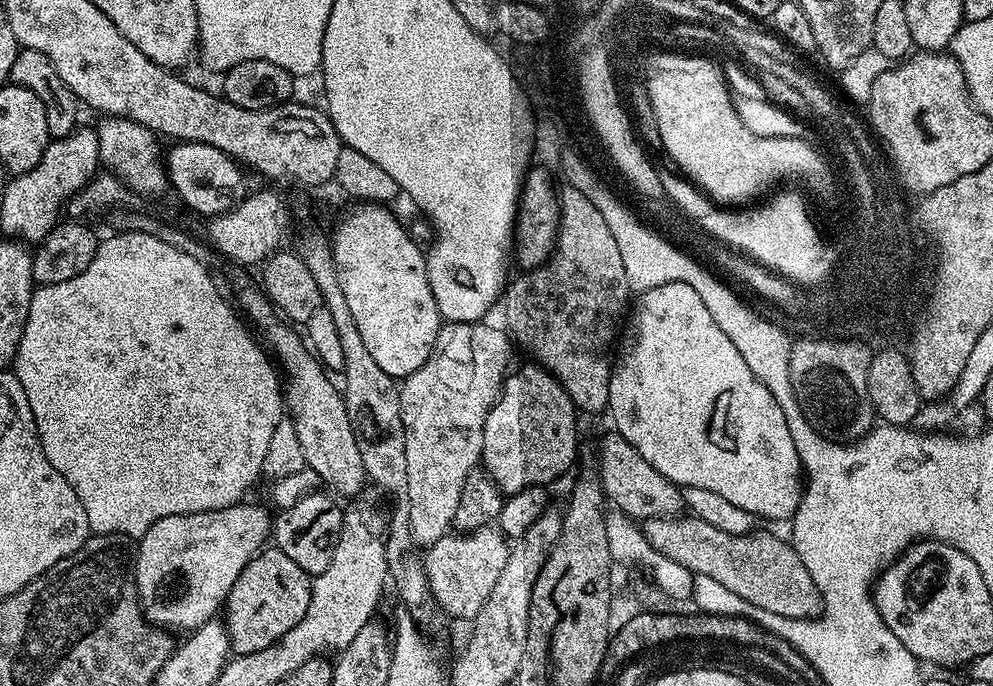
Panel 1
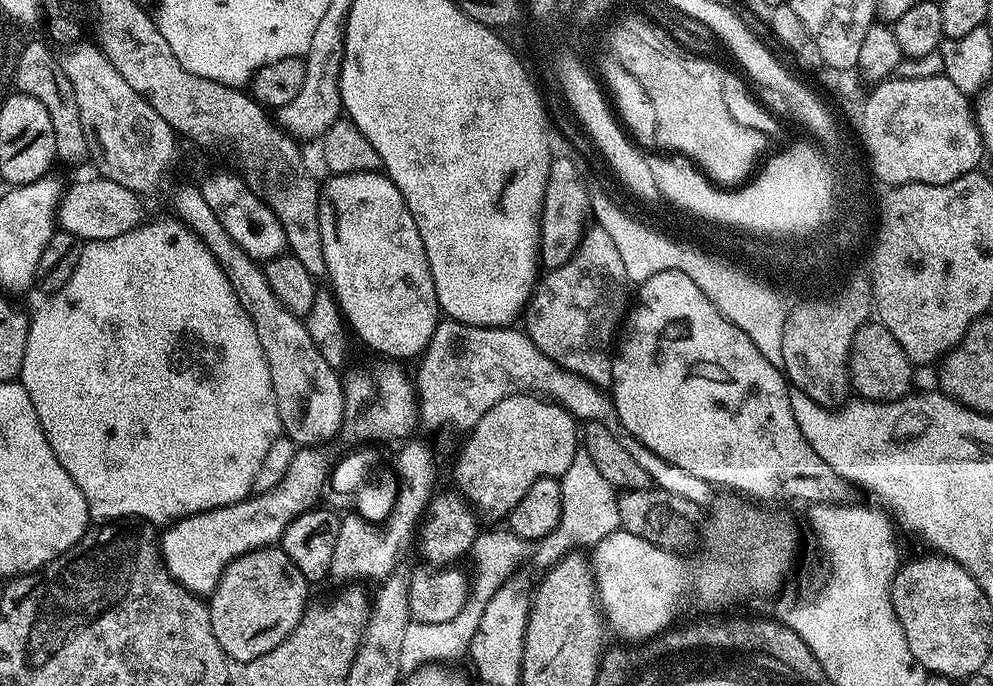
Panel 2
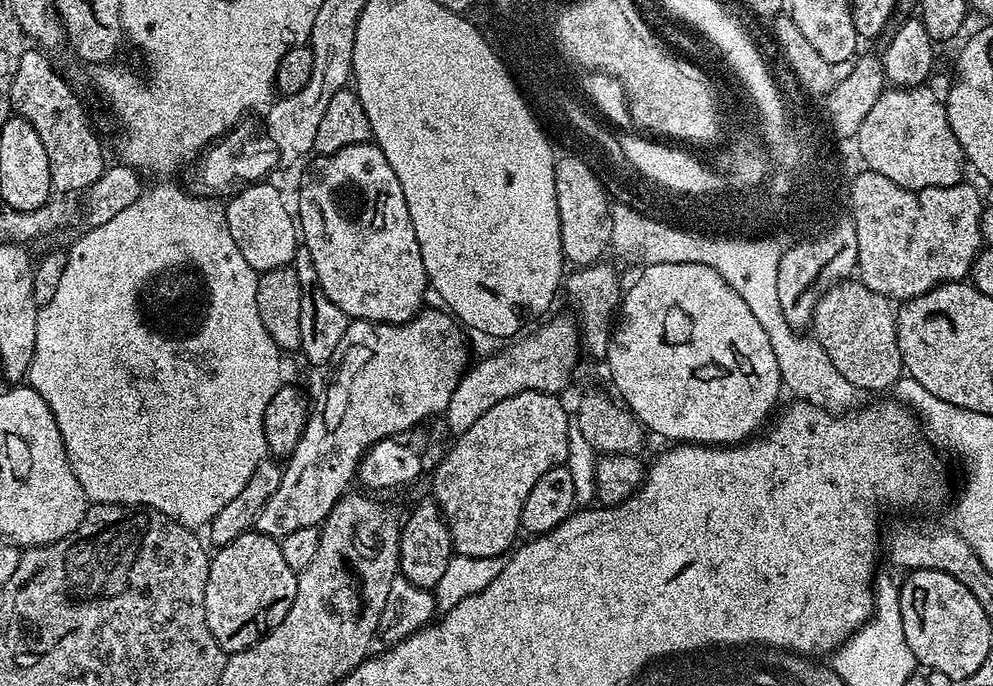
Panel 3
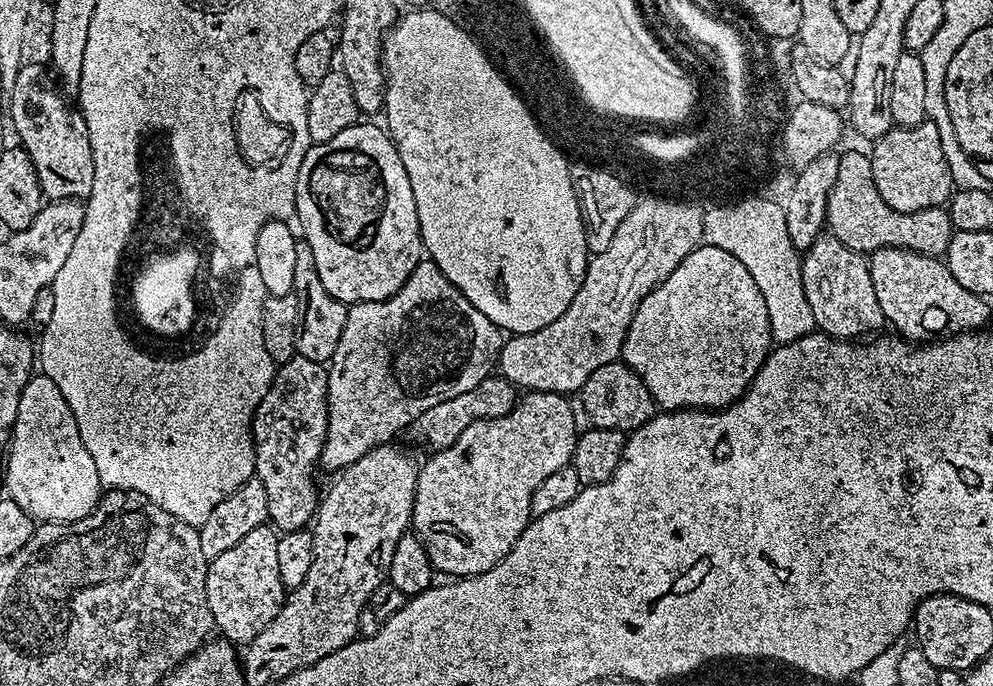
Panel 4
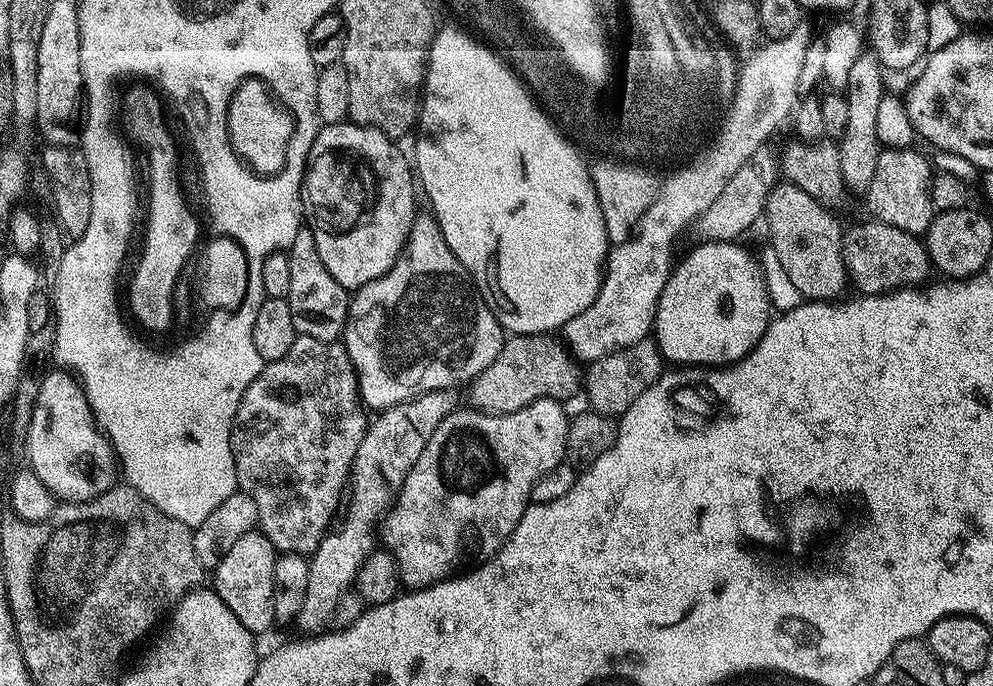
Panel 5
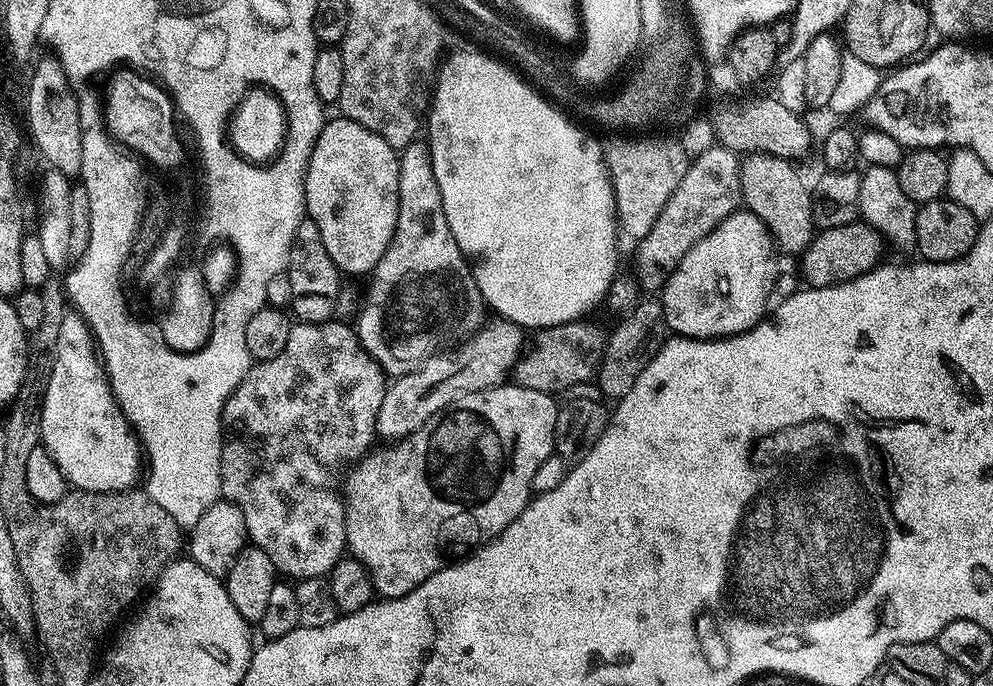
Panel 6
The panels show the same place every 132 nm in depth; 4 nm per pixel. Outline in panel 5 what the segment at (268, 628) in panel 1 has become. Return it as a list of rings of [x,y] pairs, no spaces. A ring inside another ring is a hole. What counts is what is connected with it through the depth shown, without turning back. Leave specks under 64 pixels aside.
[[[253,530],[242,534],[242,538],[238,538],[238,542],[226,550],[222,562],[218,562],[214,569],[214,590],[222,602],[230,606],[234,618],[238,618],[238,622],[242,622],[242,626],[254,634],[261,634],[271,624],[277,623],[274,614],[274,562],[277,555],[270,538],[266,538],[259,530]]]

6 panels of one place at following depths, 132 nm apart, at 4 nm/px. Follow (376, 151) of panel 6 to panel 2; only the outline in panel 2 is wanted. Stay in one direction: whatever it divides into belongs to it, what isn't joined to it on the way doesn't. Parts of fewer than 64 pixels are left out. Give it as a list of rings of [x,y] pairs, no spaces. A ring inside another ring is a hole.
[[[341,172],[327,177],[329,180],[323,181],[320,188],[320,201],[318,202],[318,230],[322,234],[322,254],[326,258],[326,280],[329,280],[330,291],[340,303],[340,312],[344,315],[347,327],[351,335],[356,336],[368,348],[373,348],[376,354],[384,358],[391,358],[396,362],[405,362],[413,356],[419,357],[427,348],[430,338],[434,334],[437,324],[442,319],[438,294],[434,290],[434,278],[430,274],[430,266],[426,258],[426,250],[422,238],[418,234],[418,226],[402,198],[402,194],[397,190],[396,185],[388,179],[387,175],[375,172]]]

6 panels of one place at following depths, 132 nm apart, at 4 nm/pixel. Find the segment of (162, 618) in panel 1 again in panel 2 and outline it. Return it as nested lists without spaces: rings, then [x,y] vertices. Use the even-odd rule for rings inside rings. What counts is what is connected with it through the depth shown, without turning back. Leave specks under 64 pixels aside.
[[[304,446],[297,451],[294,462],[290,462],[290,470],[286,470],[282,482],[278,482],[278,486],[274,486],[269,492],[252,494],[247,500],[239,500],[237,504],[231,504],[225,508],[211,508],[208,512],[199,512],[175,521],[167,529],[169,532],[165,536],[163,533],[159,537],[160,555],[164,558],[169,575],[188,592],[211,594],[220,580],[220,575],[224,572],[224,567],[231,560],[247,552],[252,552],[256,548],[275,545],[283,536],[286,526],[290,526],[290,522],[294,522],[294,518],[317,507],[321,503],[320,491],[326,488],[329,480],[330,462],[328,464],[327,454],[319,447]]]

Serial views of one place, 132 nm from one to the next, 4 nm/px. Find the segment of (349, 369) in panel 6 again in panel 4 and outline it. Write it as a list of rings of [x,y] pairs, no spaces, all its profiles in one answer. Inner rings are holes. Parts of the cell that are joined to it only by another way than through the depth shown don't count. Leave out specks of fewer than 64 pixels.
[[[299,354],[276,369],[272,385],[266,390],[252,420],[252,443],[256,446],[254,475],[266,486],[269,521],[281,533],[298,532],[313,523],[318,507],[316,468],[328,438],[328,368]]]

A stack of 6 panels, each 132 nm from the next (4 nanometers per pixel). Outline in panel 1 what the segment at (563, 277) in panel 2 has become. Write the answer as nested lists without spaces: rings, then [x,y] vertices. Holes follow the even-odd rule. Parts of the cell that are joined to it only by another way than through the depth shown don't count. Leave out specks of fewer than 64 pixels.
[[[564,186],[559,189],[560,197],[560,233],[556,235],[556,248],[552,256],[540,268],[525,271],[516,281],[505,287],[502,293],[504,320],[511,339],[517,345],[528,348],[533,361],[545,368],[572,400],[572,404],[581,413],[604,412],[610,398],[610,378],[614,363],[612,339],[616,336],[616,323],[625,315],[629,307],[630,289],[626,270],[622,266],[622,254],[606,226],[598,206],[589,203],[582,190]]]

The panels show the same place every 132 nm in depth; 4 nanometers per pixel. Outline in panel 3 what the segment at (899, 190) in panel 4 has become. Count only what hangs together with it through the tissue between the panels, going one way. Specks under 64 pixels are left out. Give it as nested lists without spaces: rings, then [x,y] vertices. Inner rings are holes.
[[[889,87],[874,102],[862,126],[856,132],[855,143],[860,143],[863,167],[882,174],[903,188],[945,188],[965,179],[964,151],[950,130],[950,118],[945,101],[931,92],[931,87]]]

